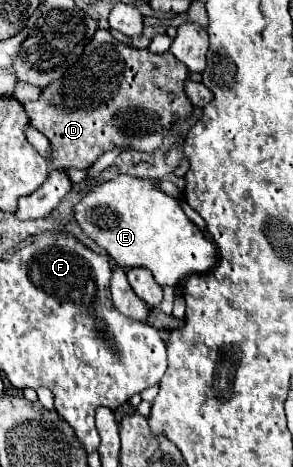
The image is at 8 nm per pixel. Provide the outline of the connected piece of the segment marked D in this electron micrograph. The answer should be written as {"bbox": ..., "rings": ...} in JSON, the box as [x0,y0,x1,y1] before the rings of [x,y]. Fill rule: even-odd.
{"bbox":[25,28,191,168],"rings":[[[99,28],[71,70],[49,84],[39,100],[27,102],[25,112],[31,124],[47,136],[53,168],[87,168],[115,146],[157,150],[169,126],[191,114],[191,102],[183,92],[187,74],[171,52],[151,54],[131,48]]]}

